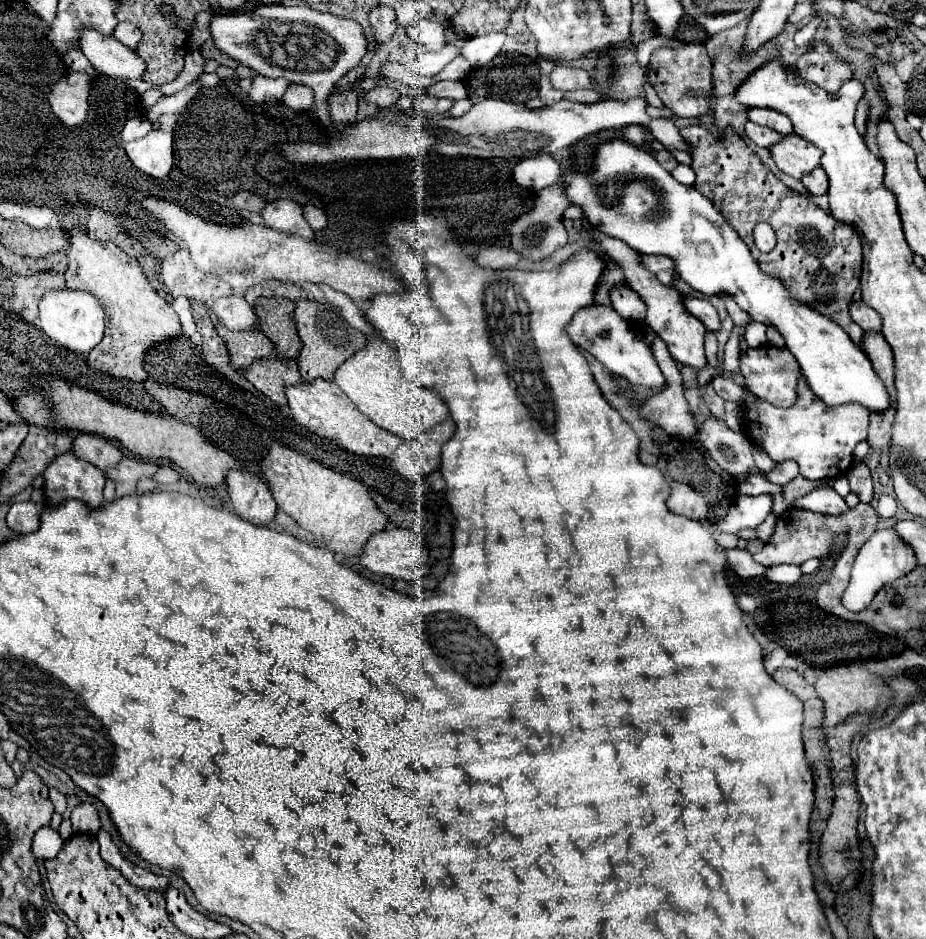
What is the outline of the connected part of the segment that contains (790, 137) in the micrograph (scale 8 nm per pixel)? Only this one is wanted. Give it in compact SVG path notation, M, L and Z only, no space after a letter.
M785 134L783 140L779 140L779 144L773 144L769 148L769 152L777 168L797 180L803 174L817 168L819 158L823 154L817 146L813 146L811 142L803 140L797 134Z

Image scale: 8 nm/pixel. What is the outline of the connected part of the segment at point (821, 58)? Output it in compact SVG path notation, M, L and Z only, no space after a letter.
M815 42L797 62L797 72L827 92L837 92L854 74L837 56L829 52L825 42Z

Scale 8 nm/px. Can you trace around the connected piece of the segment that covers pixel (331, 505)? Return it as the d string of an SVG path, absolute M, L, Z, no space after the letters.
M273 444L261 460L261 474L275 496L277 508L285 510L301 528L311 532L325 548L345 556L357 556L373 532L387 524L387 516L379 512L367 488L347 474L325 468L323 464L291 450Z

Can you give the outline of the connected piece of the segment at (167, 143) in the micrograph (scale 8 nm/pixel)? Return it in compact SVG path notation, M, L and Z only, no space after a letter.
M151 130L147 136L123 146L131 164L153 178L165 178L173 166L173 134Z

